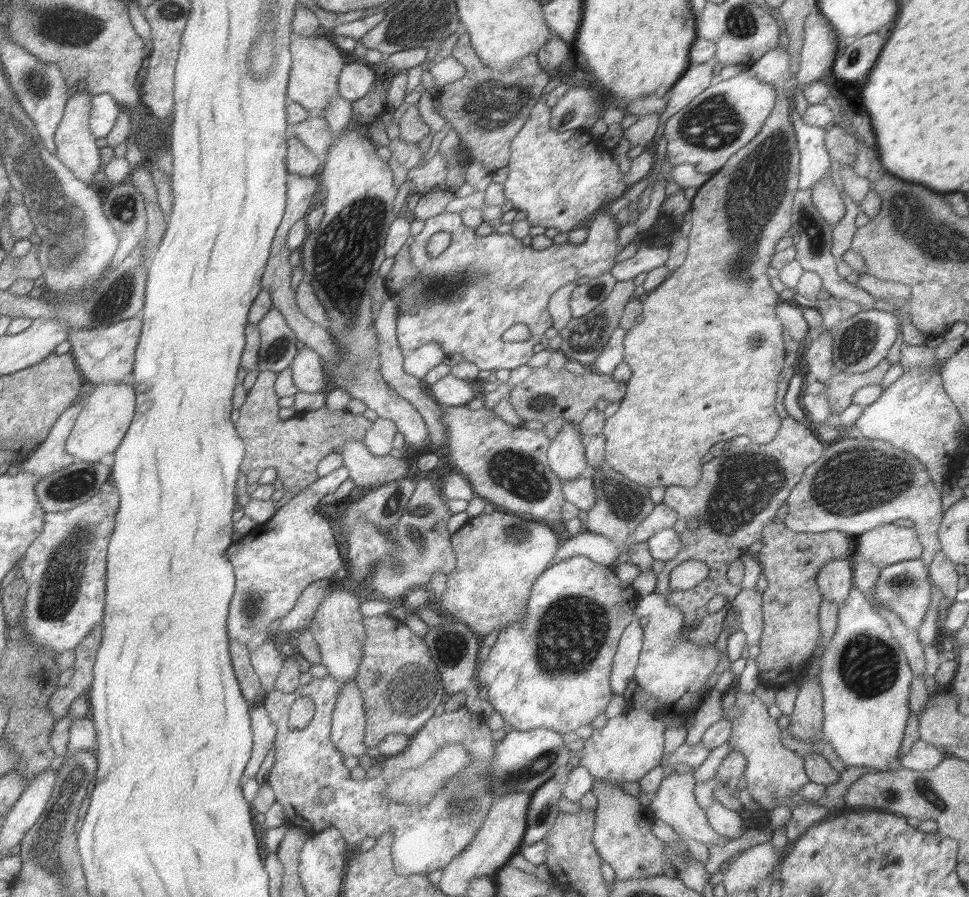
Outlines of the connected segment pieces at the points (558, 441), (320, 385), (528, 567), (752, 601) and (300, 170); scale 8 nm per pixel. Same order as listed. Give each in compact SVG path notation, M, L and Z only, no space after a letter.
M565 420L563 428L557 432L557 436L551 440L547 450L547 462L549 468L561 478L571 480L581 476L581 470L587 464L585 460L585 440L579 434L579 426L575 422Z
M301 348L293 362L291 362L291 380L299 388L299 392L315 394L325 388L329 382L329 376L325 374L321 358L315 354L315 350Z
M495 508L491 514L479 514L467 520L451 534L451 546L457 564L435 606L445 616L467 624L481 640L493 630L501 634L507 626L527 618L525 612L533 582L549 568L561 542L549 524Z
M755 588L741 590L733 600L733 610L741 614L741 630L745 632L747 646L759 646L763 634L763 596Z
M293 134L287 140L287 170L289 174L297 174L297 176L317 176L321 168L321 158L315 156L299 138L295 138Z

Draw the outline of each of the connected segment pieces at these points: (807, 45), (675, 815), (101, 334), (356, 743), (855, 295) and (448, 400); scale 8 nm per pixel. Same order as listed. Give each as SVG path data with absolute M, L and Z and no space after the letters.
M817 10L805 18L803 30L803 48L801 48L801 62L795 80L801 86L809 86L819 82L825 70L833 66L833 52L835 52L835 32L827 30L827 24L819 22Z
M693 772L691 774L671 774L665 780L661 780L661 786L657 788L657 794L651 796L651 804L649 804L649 812L653 818L661 820L665 826L669 826L673 830L673 834L679 838L681 844L687 842L699 842L707 848L713 848L715 844L721 842L721 836L715 834L707 822L705 810L701 810L695 802L695 778Z
M129 318L123 322L115 322L109 328L97 328L97 330L73 330L69 332L69 344L71 356L75 360L75 368L89 384L105 384L105 382L131 382L133 374L133 362L135 362L135 348L139 344L143 320Z
M349 682L341 686L331 720L331 740L343 758L361 758L369 750L365 746L365 728L367 718L361 692L357 682Z
M797 188L795 192L795 200L793 200L793 206L791 206L791 226L795 228L795 232L799 234L799 238L795 240L795 248L797 248L797 260L801 264L803 270L813 270L821 276L823 280L823 288L827 290L827 294L831 294L833 298L841 298L841 300L847 300L847 302L853 302L859 306L861 312L867 312L867 310L873 310L873 306L877 304L877 300L859 290L855 284L849 284L843 276L837 274L837 258L831 254L833 250L833 224L825 222L819 214L819 208L815 206L813 202L813 188Z
M447 374L431 386L429 394L433 396L433 400L437 404L465 406L465 404L469 404L471 398L475 398L479 394L479 390L477 390L475 382L465 382L465 380L459 380L455 376Z

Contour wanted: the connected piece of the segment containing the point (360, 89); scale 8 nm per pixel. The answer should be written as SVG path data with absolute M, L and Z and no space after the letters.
M359 60L353 64L345 64L339 76L337 96L347 102L355 102L365 94L369 94L369 90L375 86L377 80L379 80L379 70L369 66L367 62Z

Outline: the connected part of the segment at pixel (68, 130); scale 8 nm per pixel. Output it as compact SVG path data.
M83 88L77 90L75 96L71 96L65 104L63 120L59 122L55 130L55 156L73 172L73 176L81 182L85 182L91 188L97 188L99 184L95 182L95 174L103 168L101 166L101 148L95 146L95 136L89 130L89 114L91 114L91 96Z

